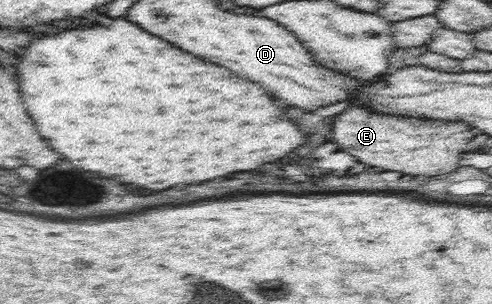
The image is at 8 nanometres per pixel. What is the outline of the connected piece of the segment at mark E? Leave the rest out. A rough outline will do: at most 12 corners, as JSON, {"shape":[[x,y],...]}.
{"shape":[[343,111],[333,141],[409,180],[455,171],[465,121]]}

